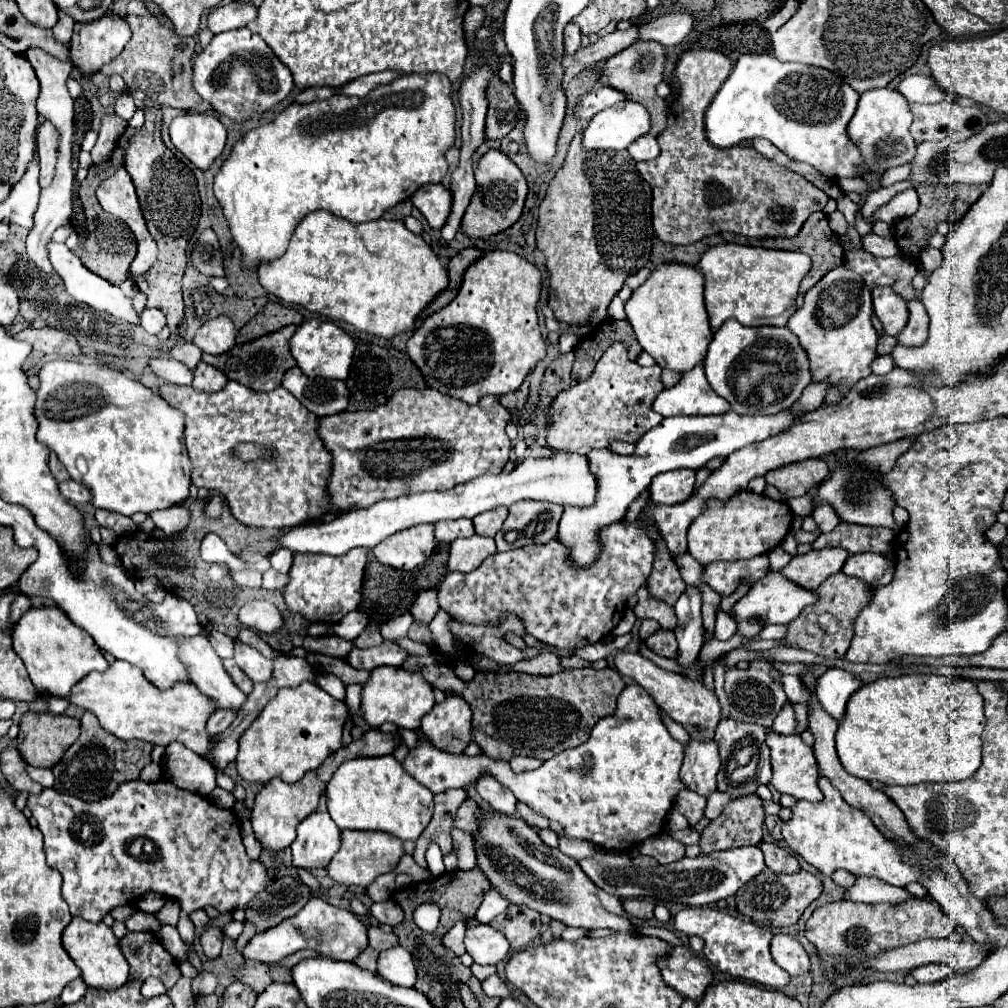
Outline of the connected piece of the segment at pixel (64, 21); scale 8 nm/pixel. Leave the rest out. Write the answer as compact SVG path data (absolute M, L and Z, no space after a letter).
M59 10L59 22L53 26L53 34L59 42L69 42L71 34L73 34L73 18L69 18L69 14L65 14L63 10Z

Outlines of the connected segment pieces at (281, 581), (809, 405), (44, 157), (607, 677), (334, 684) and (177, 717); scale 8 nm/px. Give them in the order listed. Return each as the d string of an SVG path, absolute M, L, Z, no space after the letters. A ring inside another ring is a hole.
M267 570L263 574L263 588L267 590L283 590L289 584L289 574L279 574L275 570Z
M813 382L803 390L803 398L799 398L799 402L793 406L793 410L799 412L807 412L807 410L817 410L817 406L821 406L821 400L827 394L827 384L825 382Z
M41 122L37 128L37 152L39 152L39 166L41 166L41 176L39 184L41 188L49 186L55 174L55 162L57 162L57 130L53 130L51 122Z
M409 656L403 662L405 670L419 670L425 680L441 688L447 694L459 694L463 696L471 710L473 710L473 738L479 744L481 752L493 760L505 760L509 762L513 756L531 756L531 758L541 758L549 760L555 754L575 748L583 742L587 742L591 728L605 716L611 716L615 712L617 696L623 692L625 682L621 674L615 668L605 668L605 670L565 670L553 676L531 676L531 674L519 674L519 672L507 672L507 674L493 674L493 672L477 672L473 680L463 682L457 678L453 668L441 668L445 672L439 672L437 676L429 676L429 666L435 664L433 656Z
M319 672L317 678L315 678L315 684L319 684L325 692L329 692L337 700L343 700L345 698L345 684L337 676L333 676L333 674Z
M115 660L105 672L91 672L77 682L69 694L69 702L81 710L93 712L103 730L123 742L147 740L167 746L173 740L179 740L197 754L209 752L209 734L205 730L205 722L215 708L213 702L193 684L177 684L169 690L157 690L145 680L137 666Z

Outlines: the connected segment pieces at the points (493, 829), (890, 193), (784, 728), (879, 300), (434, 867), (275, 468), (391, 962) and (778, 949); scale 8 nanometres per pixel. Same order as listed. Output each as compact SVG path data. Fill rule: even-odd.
M481 808L477 814L477 832L473 834L473 842L477 868L483 870L491 886L497 886L497 890L509 898L509 904L529 906L539 914L573 928L609 928L617 934L637 934L621 906L621 900L593 886L589 876L579 868L577 860L565 856L557 848L549 848L539 838L537 830L525 820Z
M903 180L903 182L897 182L897 184L889 186L889 188L879 188L879 190L869 192L867 198L865 198L865 202L863 202L863 206L861 206L861 214L863 214L865 218L871 218L879 206L887 204L895 194L899 194L899 192L903 192L903 190L907 190L907 188L915 188L913 182Z
M785 702L785 706L783 706L781 712L777 714L771 730L777 732L777 734L787 734L787 736L789 736L789 734L797 734L797 720L795 720L791 702Z
M881 286L881 288L873 288L873 306L875 306L877 318L883 324L885 334L897 336L905 328L905 322L909 320L905 298L897 296L887 286Z
M431 844L431 846L427 848L425 858L427 858L427 870L429 870L429 874L431 874L429 878L437 878L437 876L441 876L441 874L445 872L443 854L441 854L441 850L439 850L437 844Z
M229 382L223 390L205 394L191 386L163 384L161 396L187 418L185 444L193 464L193 484L223 494L239 522L259 528L283 528L299 526L307 520L321 518L327 512L325 484L331 458L315 434L317 416L305 410L305 406L301 406L301 402L285 388L255 392L239 382ZM241 442L273 446L277 450L277 460L243 464L231 456L231 448Z
M397 946L397 948L389 948L383 950L379 954L379 976L383 976L385 980L397 984L397 986L405 986L405 988L413 988L417 982L417 970L413 964L413 956Z
M775 934L771 940L773 960L791 976L809 972L809 956L805 948L787 934Z

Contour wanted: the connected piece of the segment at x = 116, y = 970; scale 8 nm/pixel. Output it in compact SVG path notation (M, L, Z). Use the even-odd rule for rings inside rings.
M73 918L69 926L63 930L63 948L71 956L71 960L81 968L83 980L89 988L99 990L115 990L121 988L129 978L129 964L121 952L119 940L111 932L111 928L103 922L87 922L83 918Z

